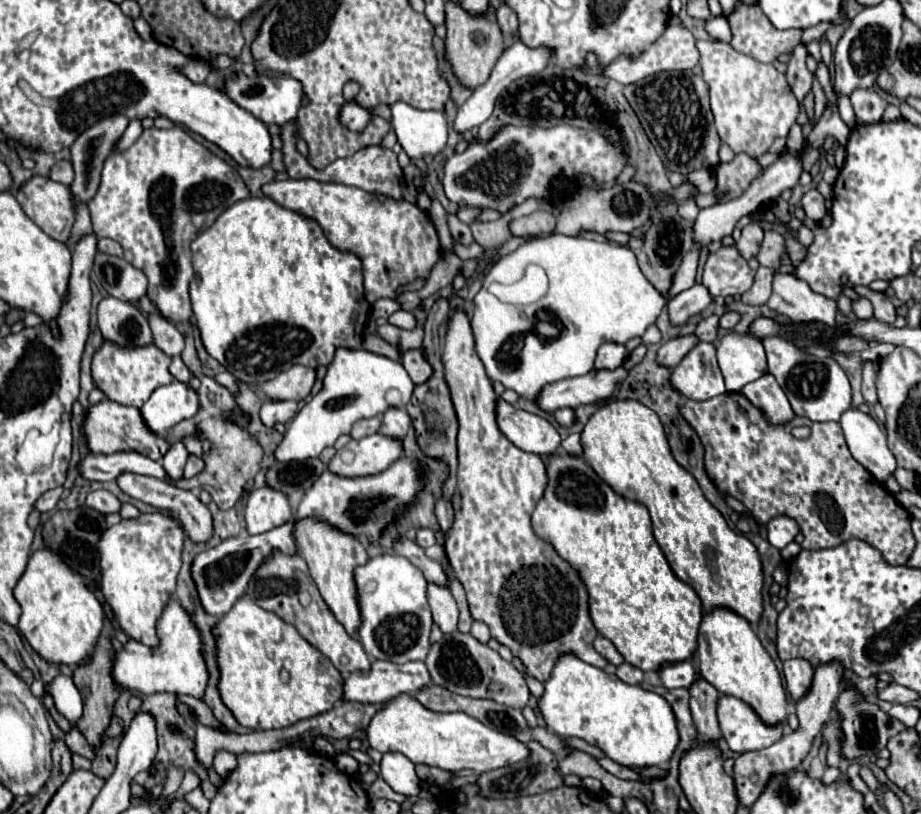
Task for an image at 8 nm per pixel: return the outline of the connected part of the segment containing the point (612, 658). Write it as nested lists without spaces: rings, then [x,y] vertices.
[[[599,635],[599,637],[595,639],[595,649],[597,649],[603,657],[607,657],[609,663],[613,663],[615,666],[619,666],[625,661],[625,659],[617,653],[617,649],[613,647],[613,643],[611,643],[609,639],[605,639],[603,635]]]

